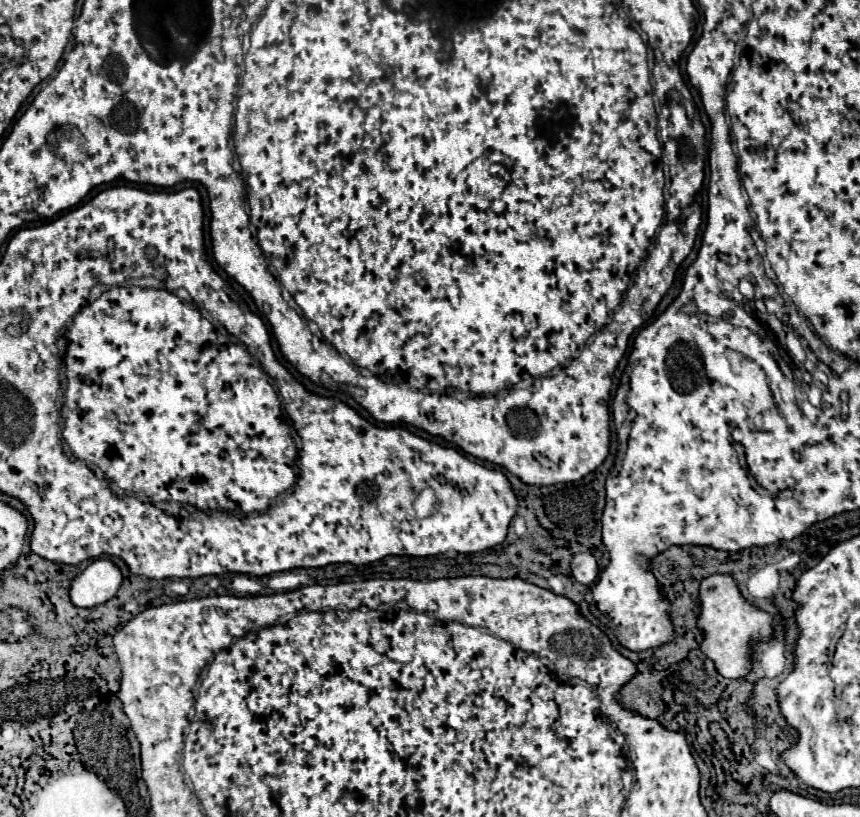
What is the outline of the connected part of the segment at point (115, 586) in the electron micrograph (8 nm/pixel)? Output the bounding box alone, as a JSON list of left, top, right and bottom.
[71,560,121,608]

